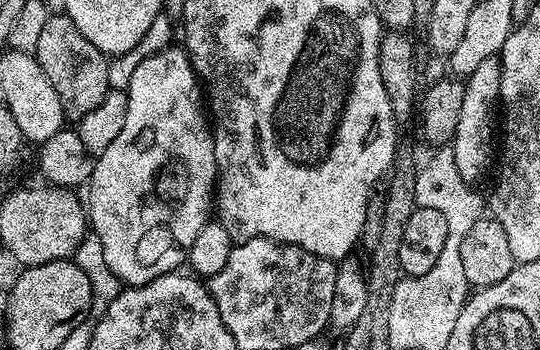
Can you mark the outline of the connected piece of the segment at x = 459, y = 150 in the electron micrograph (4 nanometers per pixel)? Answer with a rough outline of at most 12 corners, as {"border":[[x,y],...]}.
{"border":[[501,57],[464,77],[453,164],[478,182],[495,164]]}

